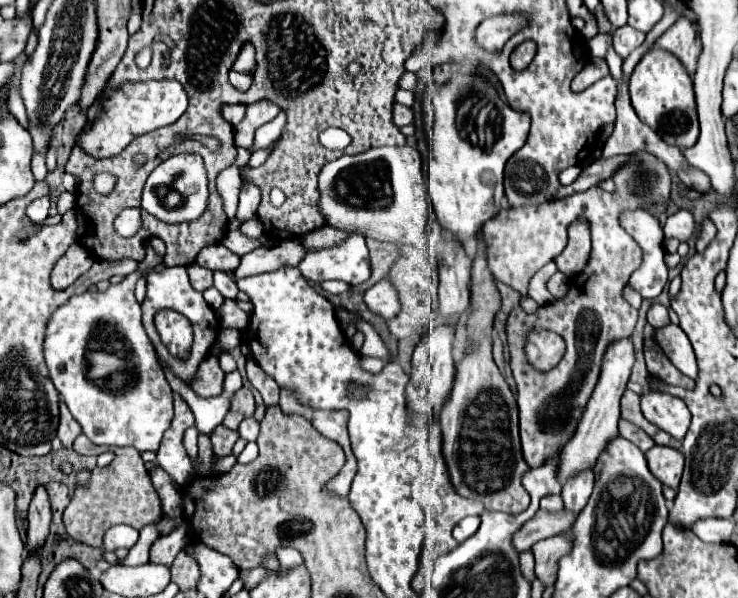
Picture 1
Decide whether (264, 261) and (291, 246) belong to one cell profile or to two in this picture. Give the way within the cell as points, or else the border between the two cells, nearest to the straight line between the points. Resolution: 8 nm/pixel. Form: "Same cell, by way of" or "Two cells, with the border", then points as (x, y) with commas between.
Same cell, by way of (277, 251)

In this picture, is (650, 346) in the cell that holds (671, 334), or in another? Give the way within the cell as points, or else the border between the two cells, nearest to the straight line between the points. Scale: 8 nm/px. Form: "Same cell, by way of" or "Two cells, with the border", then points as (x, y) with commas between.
Two cells, with the border (654, 338), (666, 354), (666, 357), (686, 377), (695, 380)

